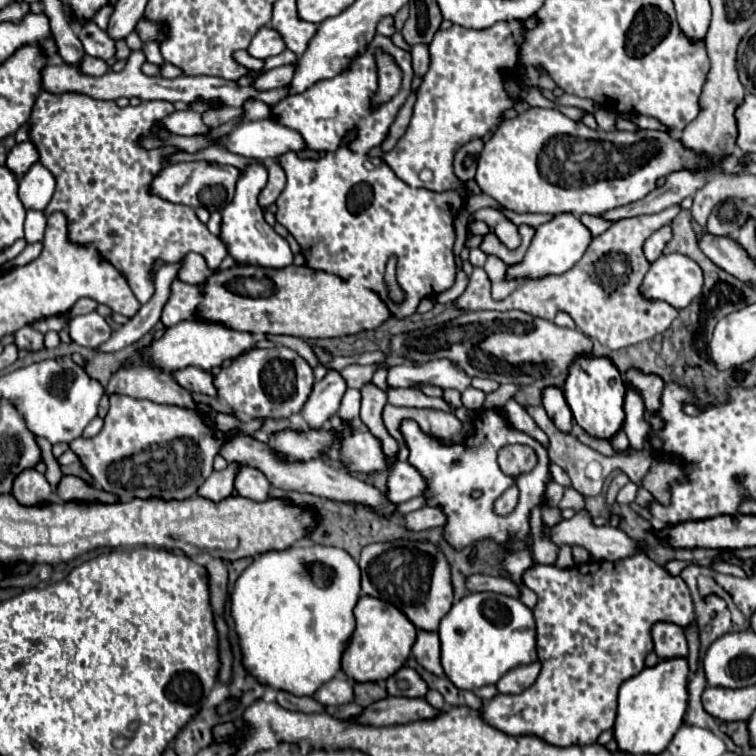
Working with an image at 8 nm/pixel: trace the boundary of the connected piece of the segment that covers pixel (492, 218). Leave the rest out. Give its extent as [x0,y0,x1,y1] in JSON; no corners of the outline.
[473,207,503,227]

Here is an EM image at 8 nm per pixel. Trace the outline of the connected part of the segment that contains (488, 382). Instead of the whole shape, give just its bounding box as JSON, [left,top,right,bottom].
[471,377,499,395]

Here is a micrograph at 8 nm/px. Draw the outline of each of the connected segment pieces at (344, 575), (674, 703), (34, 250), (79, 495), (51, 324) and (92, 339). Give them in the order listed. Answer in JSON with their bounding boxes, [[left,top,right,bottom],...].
[[231,543,361,695],[615,657,689,755],[3,241,43,271],[55,475,117,501],[33,315,69,333],[69,313,113,347]]

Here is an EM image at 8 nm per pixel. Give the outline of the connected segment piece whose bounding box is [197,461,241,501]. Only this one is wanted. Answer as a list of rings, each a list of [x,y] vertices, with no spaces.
[[[231,461],[227,465],[227,469],[223,471],[213,471],[211,477],[199,487],[199,495],[201,497],[207,497],[211,501],[221,501],[225,497],[229,497],[233,493],[233,483],[235,483],[235,477],[239,473],[239,467],[241,463],[237,461]]]

